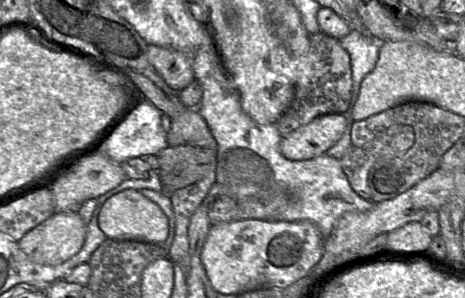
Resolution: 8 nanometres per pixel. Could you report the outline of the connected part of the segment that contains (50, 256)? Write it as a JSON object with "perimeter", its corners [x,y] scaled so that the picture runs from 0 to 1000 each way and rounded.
{"perimeter":[[[118,711],[41,809],[45,839],[75,883],[118,893],[166,852],[187,758],[168,711]]]}

